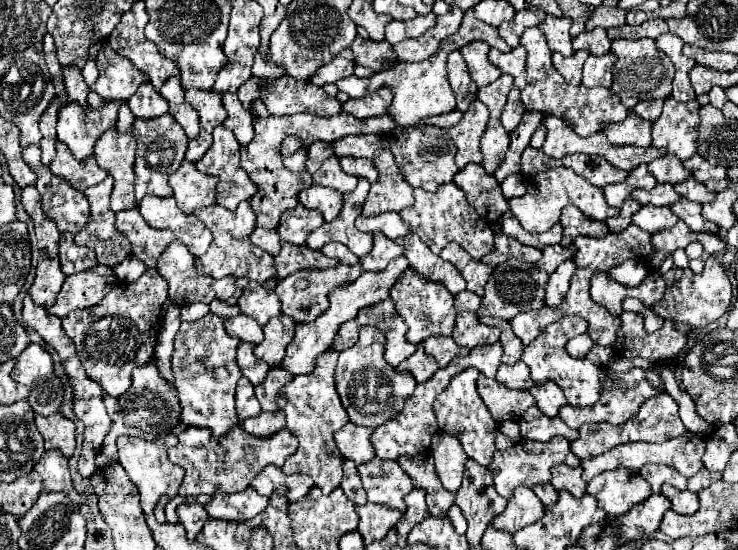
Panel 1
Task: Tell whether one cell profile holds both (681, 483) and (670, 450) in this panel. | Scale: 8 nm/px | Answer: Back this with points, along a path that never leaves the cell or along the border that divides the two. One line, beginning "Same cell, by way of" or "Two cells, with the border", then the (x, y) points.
Two cells, with the border (639, 472), (639, 469), (645, 465), (663, 464), (673, 467), (683, 477), (688, 478)

